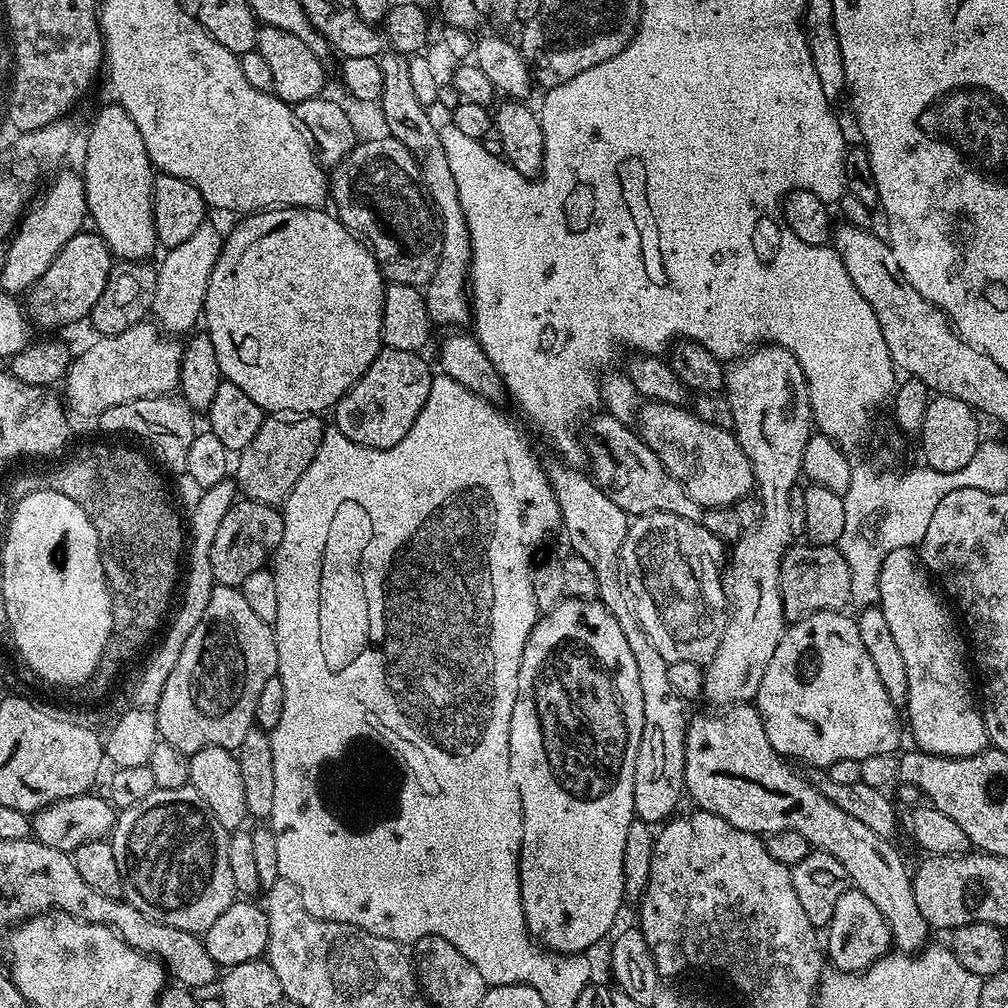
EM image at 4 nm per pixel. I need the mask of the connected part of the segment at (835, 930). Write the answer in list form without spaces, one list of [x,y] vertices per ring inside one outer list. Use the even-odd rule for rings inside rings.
[[[849,886],[844,891],[842,898],[834,905],[834,918],[830,918],[826,929],[826,956],[830,961],[831,967],[838,972],[865,972],[873,962],[881,960],[882,957],[889,955],[893,947],[890,926],[886,926],[886,918],[882,918],[882,913],[874,907],[874,902],[866,898],[857,888]]]

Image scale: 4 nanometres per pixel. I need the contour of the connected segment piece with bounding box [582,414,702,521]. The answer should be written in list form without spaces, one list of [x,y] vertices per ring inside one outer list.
[[[601,414],[593,415],[592,432],[583,433],[582,448],[588,451],[592,459],[591,475],[601,488],[607,490],[610,502],[618,506],[629,517],[644,516],[647,512],[669,512],[678,518],[699,521],[702,509],[690,494],[686,494],[684,485],[677,482],[662,466],[658,454],[650,450],[644,441],[629,425],[618,422],[618,418]]]

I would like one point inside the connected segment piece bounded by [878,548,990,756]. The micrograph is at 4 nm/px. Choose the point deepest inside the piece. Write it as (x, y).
(943, 712)

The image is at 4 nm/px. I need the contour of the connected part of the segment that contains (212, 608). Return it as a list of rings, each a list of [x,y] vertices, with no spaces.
[[[213,587],[206,614],[202,614],[202,622],[194,626],[194,634],[186,638],[186,646],[182,646],[182,654],[178,654],[178,662],[166,681],[166,690],[162,690],[162,698],[154,709],[159,739],[189,754],[206,746],[236,750],[254,727],[254,706],[258,706],[258,694],[267,680],[277,675],[277,666],[278,650],[273,625],[262,622],[262,618],[250,610],[239,588]]]

